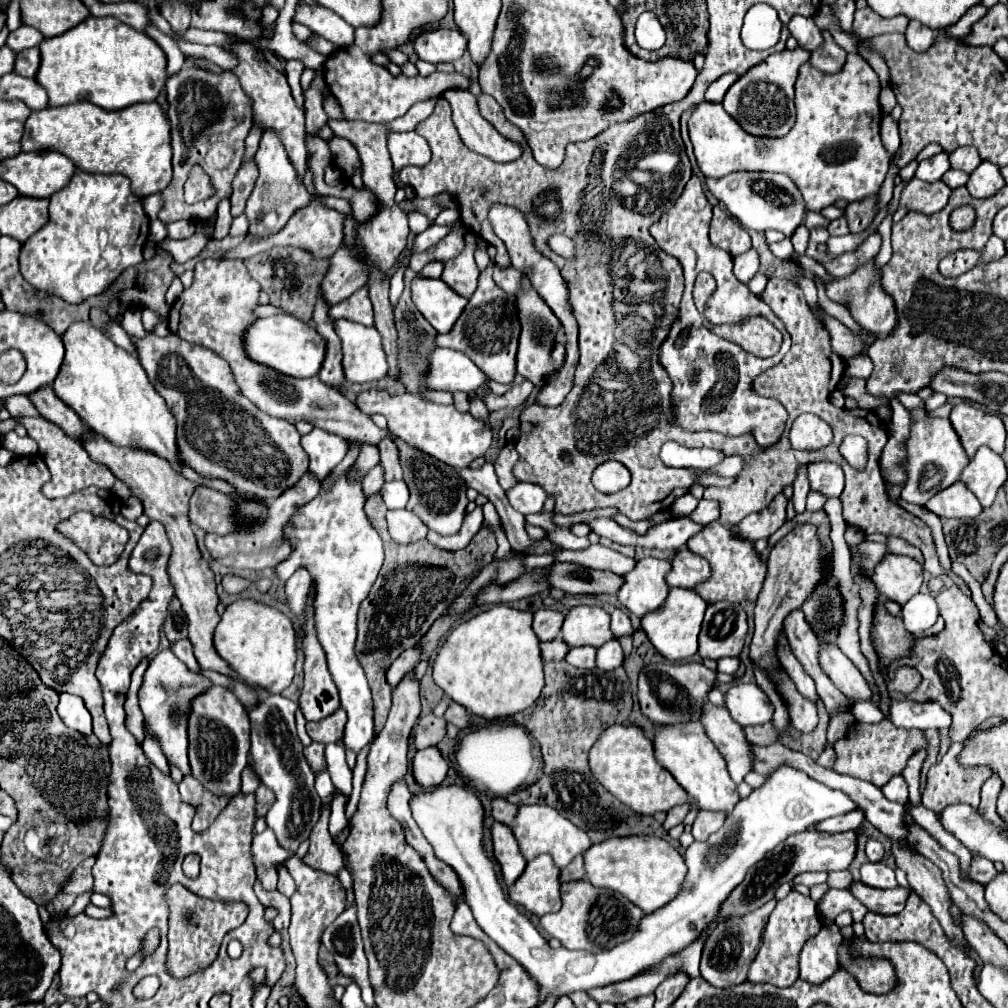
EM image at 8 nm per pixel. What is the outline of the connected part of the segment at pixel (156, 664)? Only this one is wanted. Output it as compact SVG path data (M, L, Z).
M162 650L156 654L144 674L144 684L140 688L140 708L144 712L146 730L150 730L162 744L162 750L168 760L172 760L176 766L182 768L184 774L190 774L188 764L188 714L190 714L190 702L198 694L206 692L210 688L210 680L204 676L198 676L196 672L188 670L186 664L182 664L174 652Z

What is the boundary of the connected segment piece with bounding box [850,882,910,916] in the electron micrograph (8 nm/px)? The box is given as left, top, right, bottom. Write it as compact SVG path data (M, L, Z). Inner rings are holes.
M856 882L850 886L850 892L870 910L876 914L896 914L904 910L904 900L908 898L908 890L906 888L892 888L892 890L878 890L878 888L870 888L862 882Z

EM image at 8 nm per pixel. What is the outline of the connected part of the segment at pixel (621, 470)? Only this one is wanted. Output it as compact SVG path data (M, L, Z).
M608 460L594 470L592 482L600 492L612 494L630 484L630 472L628 472L628 468L624 468L624 464L616 462L616 460Z

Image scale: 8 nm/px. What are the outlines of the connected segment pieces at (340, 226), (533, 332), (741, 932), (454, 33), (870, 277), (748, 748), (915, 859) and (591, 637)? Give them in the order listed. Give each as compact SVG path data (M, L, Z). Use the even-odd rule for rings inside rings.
M308 154L308 172L304 176L304 186L308 190L308 194L312 196L312 204L304 206L304 208L298 208L292 218L288 220L288 224L276 234L276 236L268 236L268 240L256 240L254 236L246 236L234 250L230 250L224 258L240 258L240 260L246 260L258 252L266 252L274 246L298 246L298 248L304 248L308 252L312 252L316 258L328 258L332 256L340 246L342 246L342 238L344 238L344 214L332 210L332 208L326 208L322 202L320 202L320 196L314 188L314 182L312 182L314 174L310 170L310 154Z
M524 276L522 282L522 292L516 296L518 300L518 316L522 324L522 334L520 334L520 348L518 348L518 372L528 378L534 384L544 384L550 374L552 374L552 360L550 352L556 340L556 330L560 330L560 320L554 316L554 312L546 306L546 302L532 290L528 278Z
M772 902L764 904L760 910L746 914L744 918L738 920L724 920L722 926L718 926L706 940L706 948L704 948L704 956L702 956L702 964L700 964L700 972L702 978L716 986L716 988L732 988L736 984L742 984L746 980L748 974L748 966L752 964L754 956L758 954L760 942L762 942L762 932L764 926L768 922L768 916L772 912Z
M438 28L426 30L414 40L414 50L420 60L440 64L460 58L466 50L466 38L458 30Z
M872 258L864 266L860 266L854 274L850 274L846 278L834 278L830 284L826 284L826 294L828 294L828 298L832 298L838 304L852 302L852 306L848 306L850 314L864 330L886 334L896 328L898 316L896 316L894 300L888 292L884 292L880 280L882 280L882 270L880 270L880 266L876 266L876 258Z
M710 702L704 704L704 714L700 722L708 732L708 738L724 756L732 780L740 784L744 776L754 770L756 760L752 756L752 744L744 736L744 728L732 720L726 708L712 706Z
M894 842L894 846L892 846L892 852L894 852L894 856L896 856L896 864L898 864L898 868L902 868L906 874L908 874L908 882L910 882L910 886L914 888L914 892L932 908L932 914L938 918L938 922L942 924L942 928L944 928L944 932L946 932L946 936L948 936L948 940L954 944L954 946L958 946L958 948L964 948L966 950L966 954L970 956L970 958L974 958L976 960L976 968L974 968L974 980L976 980L976 984L980 982L980 970L982 970L982 964L980 964L980 956L976 956L976 950L968 944L968 940L964 940L964 934L962 934L962 928L960 926L956 926L954 924L954 920L952 920L952 914L950 914L950 906L952 906L952 900L950 900L950 896L948 896L948 888L946 888L946 884L944 884L944 878L942 878L942 872L940 872L940 868L936 868L936 864L932 864L930 860L926 860L924 856L916 856L914 852L908 852L908 848L902 848L898 842Z
M576 606L566 614L562 638L568 646L600 648L614 638L610 630L610 616L602 608Z

